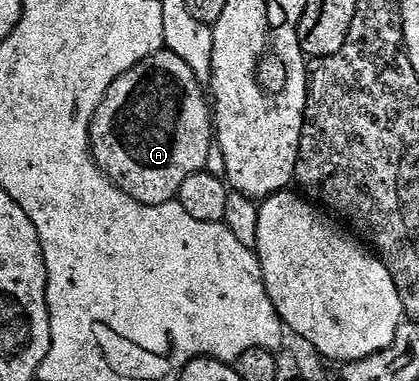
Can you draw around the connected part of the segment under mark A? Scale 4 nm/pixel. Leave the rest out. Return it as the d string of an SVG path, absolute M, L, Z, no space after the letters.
M167 49L155 51L151 57L134 65L134 69L122 73L122 77L118 77L118 81L114 81L114 85L110 85L106 97L98 105L92 118L92 156L94 161L117 187L121 187L130 197L134 197L138 202L148 206L161 206L175 200L179 196L182 184L186 182L186 177L194 177L194 173L205 170L209 166L208 158L211 155L214 155L214 111L210 106L205 84L200 83L198 77L194 77L190 65L186 65L186 61L182 61L182 57L178 57L173 51Z

